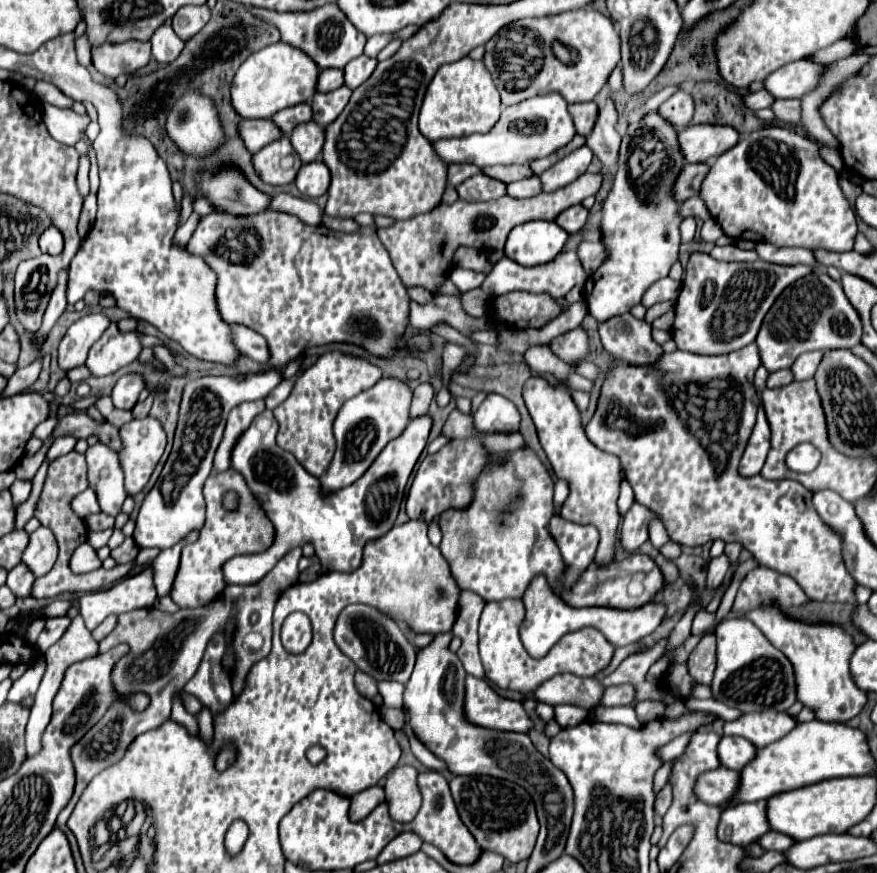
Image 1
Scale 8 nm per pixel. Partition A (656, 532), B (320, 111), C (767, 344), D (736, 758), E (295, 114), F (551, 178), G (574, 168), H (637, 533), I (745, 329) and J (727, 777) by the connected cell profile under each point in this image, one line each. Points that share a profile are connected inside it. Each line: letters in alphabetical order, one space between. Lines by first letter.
A
B
C
D
E
F G
H
I
J

